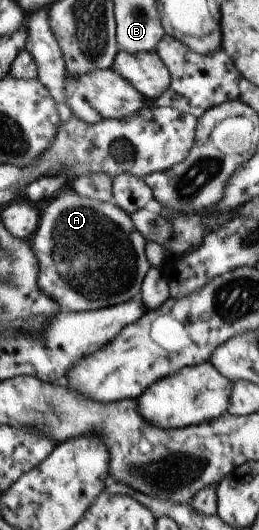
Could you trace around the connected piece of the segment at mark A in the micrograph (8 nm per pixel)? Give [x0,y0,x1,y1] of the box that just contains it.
[28,190,152,312]

